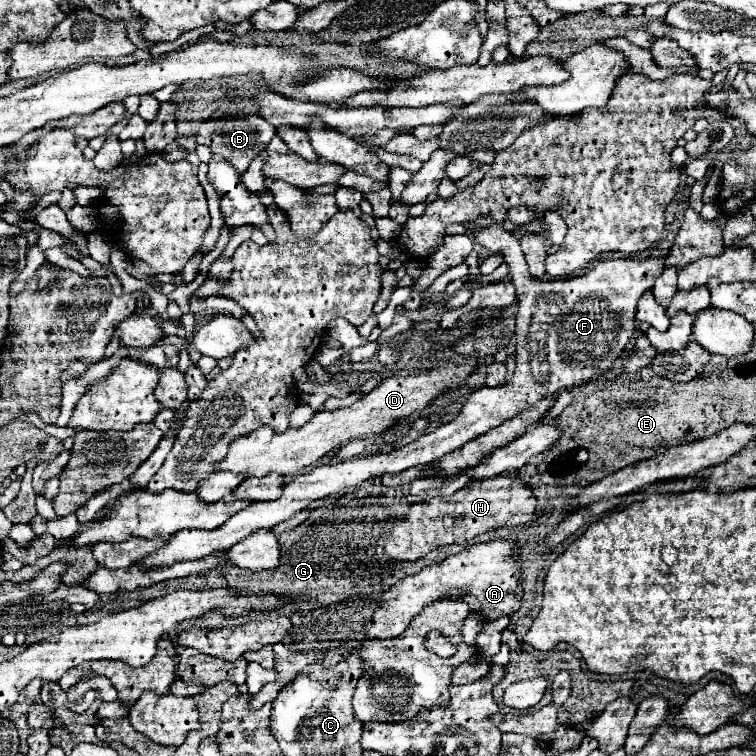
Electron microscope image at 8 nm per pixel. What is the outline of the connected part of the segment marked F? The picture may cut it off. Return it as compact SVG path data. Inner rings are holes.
M472 221L464 223L466 233L474 235L476 241L488 249L490 255L500 255L502 261L508 265L508 279L512 281L512 285L516 287L516 299L518 299L518 315L516 315L516 357L518 357L518 365L514 369L514 375L510 379L508 385L504 387L482 387L478 391L474 391L466 405L462 407L462 411L456 415L454 421L440 425L436 431L422 435L420 439L400 447L400 449L392 449L390 453L378 453L378 455L370 455L370 457L352 457L346 461L340 461L336 465L322 465L322 467L314 467L310 473L298 475L292 483L284 485L282 497L276 501L256 501L250 503L246 509L238 511L234 517L230 517L222 527L212 529L212 531L178 531L160 551L156 551L154 555L148 555L146 559L142 559L140 563L136 563L138 567L162 567L162 565L170 565L182 559L202 559L218 549L230 549L232 545L236 545L238 541L246 539L248 535L260 531L260 529L272 529L274 525L278 525L280 521L292 517L294 513L298 513L300 509L306 509L312 501L316 499L324 499L324 497L340 497L356 487L360 487L364 481L374 479L374 477L382 477L384 473L400 473L406 471L410 467L422 467L428 465L432 461L442 459L444 455L452 453L454 449L460 449L464 443L476 439L478 435L488 433L490 429L502 425L504 421L516 417L518 413L522 413L524 409L536 405L540 399L544 397L552 397L560 391L570 391L574 387L580 387L584 383L596 381L602 375L606 375L606 371L612 367L614 359L620 357L620 353L624 351L624 347L628 345L628 341L634 335L634 321L636 321L636 303L642 297L644 291L650 291L654 287L654 279L664 271L664 257L658 259L610 259L610 261L600 261L596 267L586 269L582 275L574 277L574 279L564 279L564 281L538 281L536 277L530 275L528 265L524 261L524 253L520 249L520 243L514 235L510 235L506 229L498 227L498 225L490 225L490 227L478 227Z

